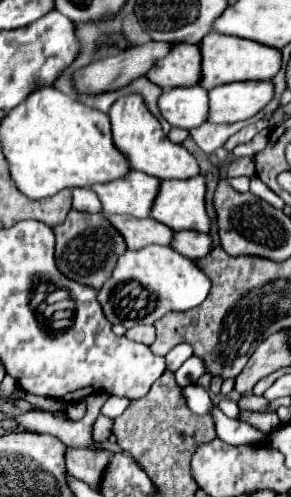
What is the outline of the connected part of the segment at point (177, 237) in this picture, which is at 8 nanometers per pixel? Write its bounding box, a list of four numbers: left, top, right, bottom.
[171,231,211,259]

